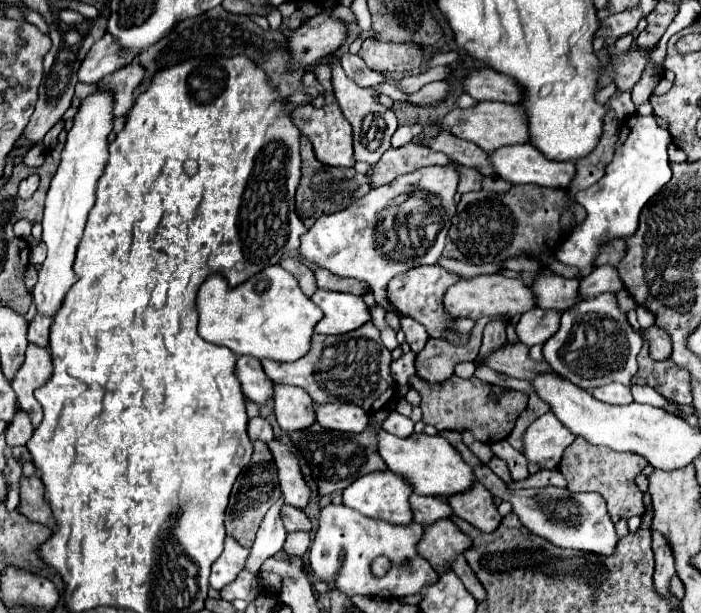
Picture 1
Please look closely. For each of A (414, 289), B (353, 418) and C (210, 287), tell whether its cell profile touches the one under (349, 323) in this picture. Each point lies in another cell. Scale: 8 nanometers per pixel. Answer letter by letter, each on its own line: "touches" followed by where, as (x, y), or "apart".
A: apart
B: apart
C: touches (320, 309)

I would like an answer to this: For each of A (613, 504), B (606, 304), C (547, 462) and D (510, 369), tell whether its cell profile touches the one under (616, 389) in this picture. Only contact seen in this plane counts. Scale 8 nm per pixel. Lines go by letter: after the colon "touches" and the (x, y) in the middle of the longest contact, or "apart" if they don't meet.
A: apart
B: touches (609, 383)
C: apart
D: apart

